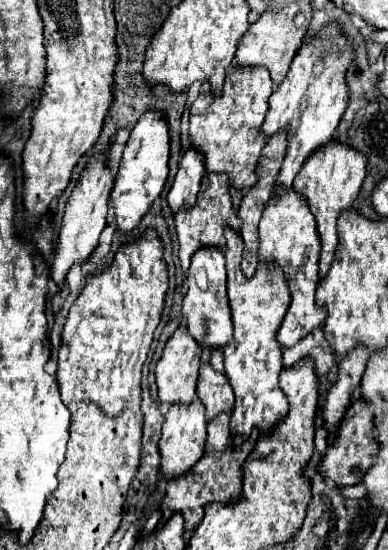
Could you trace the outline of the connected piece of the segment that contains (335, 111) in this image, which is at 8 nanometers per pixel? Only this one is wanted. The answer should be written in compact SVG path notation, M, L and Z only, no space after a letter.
M329 24L321 30L321 36L315 40L305 40L299 48L293 64L285 76L285 80L277 86L277 90L269 98L269 110L261 124L261 132L271 138L273 132L287 132L287 154L283 166L275 178L273 190L289 190L299 168L307 162L307 158L329 144L335 136L335 128L347 108L349 90L345 86L345 70L353 60L353 52L347 46L347 38L335 24Z

